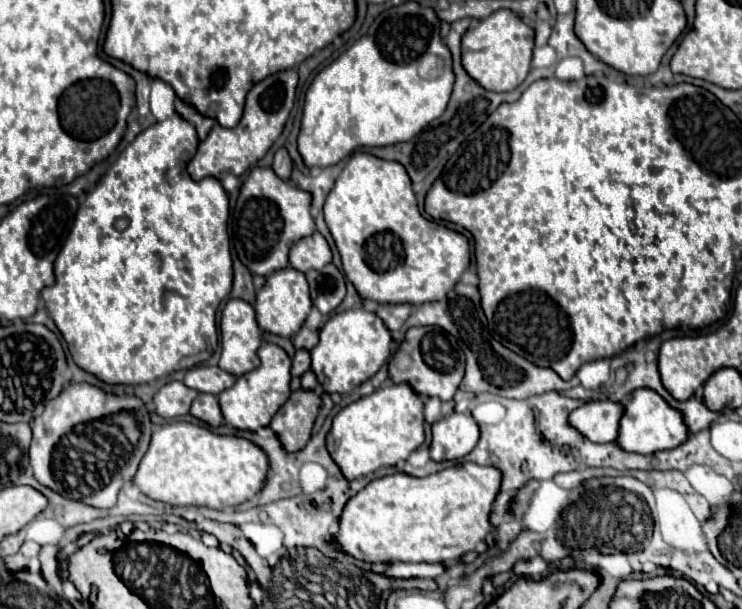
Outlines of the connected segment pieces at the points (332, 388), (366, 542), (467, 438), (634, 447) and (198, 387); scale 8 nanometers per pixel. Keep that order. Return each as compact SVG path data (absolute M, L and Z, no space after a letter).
M347 309L333 315L319 331L319 343L311 349L311 369L315 371L325 393L351 393L363 381L371 379L391 353L391 333L383 319L375 313L359 309Z
M457 463L427 477L393 473L373 479L347 501L333 545L369 563L441 563L459 559L489 533L489 511L499 485L501 471L477 463Z
M453 413L433 423L431 459L459 459L465 457L479 441L479 427L469 413Z
M637 389L631 403L625 405L625 415L619 427L617 443L631 453L655 453L663 449L673 449L683 445L689 439L689 427L685 425L683 413L675 411L657 391Z
M201 365L201 367L193 367L187 371L183 383L199 393L213 393L219 395L221 391L229 389L235 383L235 375L223 371L221 367L209 367L209 365Z

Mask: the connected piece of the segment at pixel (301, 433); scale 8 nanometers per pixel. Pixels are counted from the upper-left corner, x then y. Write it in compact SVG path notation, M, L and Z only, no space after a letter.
M297 389L283 403L271 421L271 429L279 435L287 451L299 451L311 437L313 421L319 413L321 397L317 391Z

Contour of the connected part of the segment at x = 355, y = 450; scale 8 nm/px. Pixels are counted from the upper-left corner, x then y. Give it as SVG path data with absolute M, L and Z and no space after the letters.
M393 383L341 409L327 435L327 449L341 473L353 481L371 475L381 465L397 465L399 459L407 459L425 441L423 425L423 397L409 383Z

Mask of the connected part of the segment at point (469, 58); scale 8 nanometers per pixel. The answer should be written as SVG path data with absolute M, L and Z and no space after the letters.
M499 9L481 19L475 27L469 27L463 35L463 67L465 71L489 91L511 91L521 85L531 67L533 55L533 29L521 21L511 9Z

